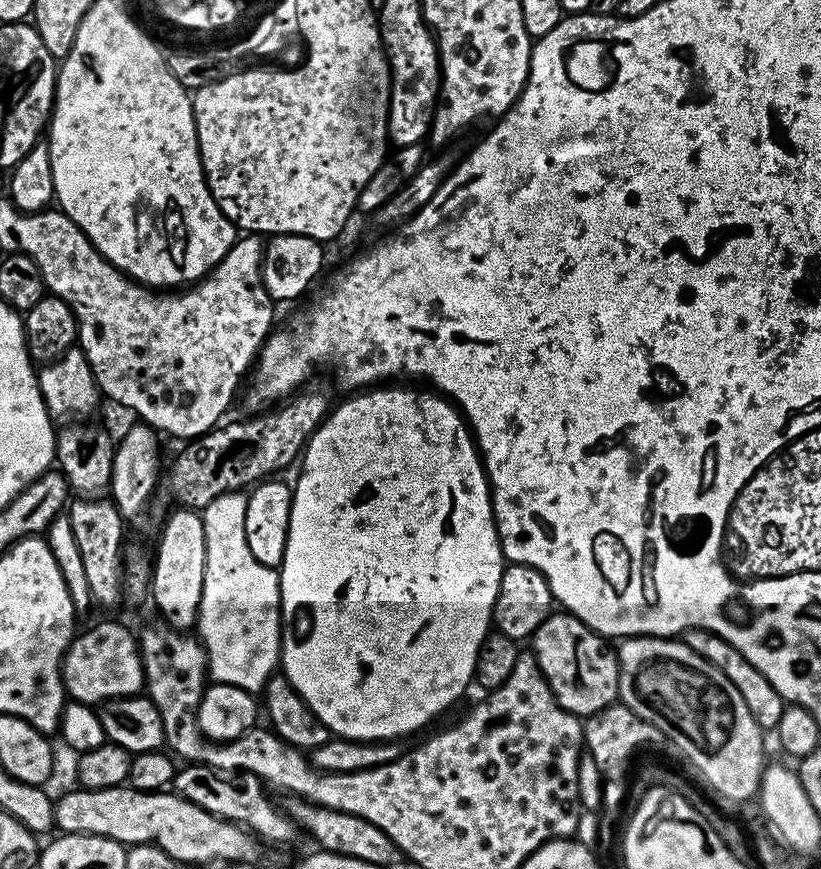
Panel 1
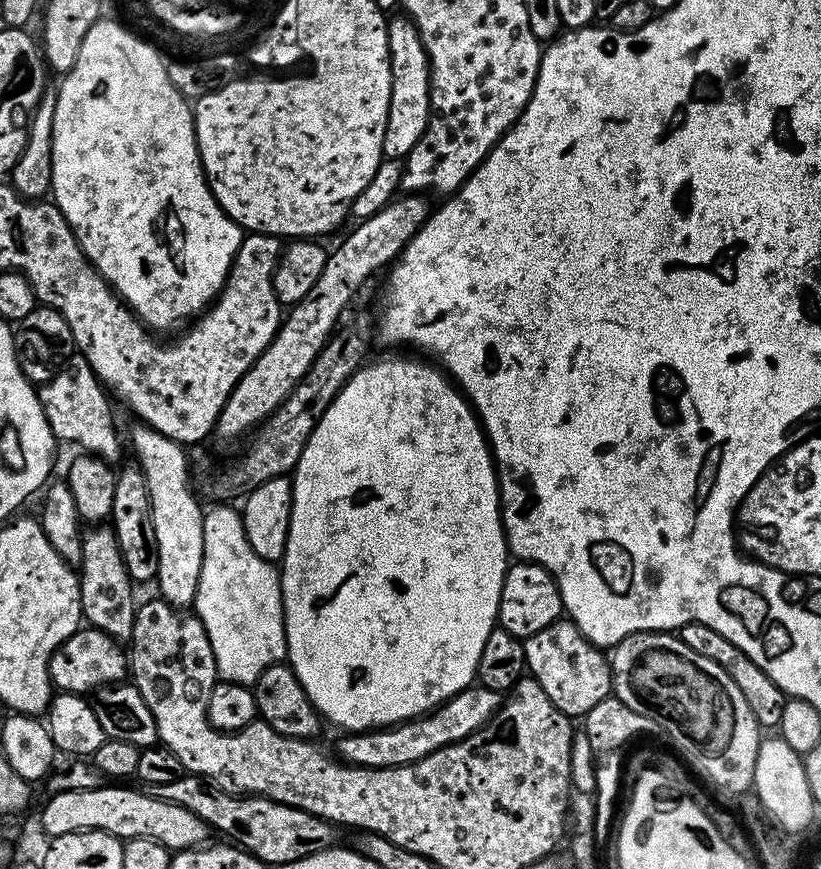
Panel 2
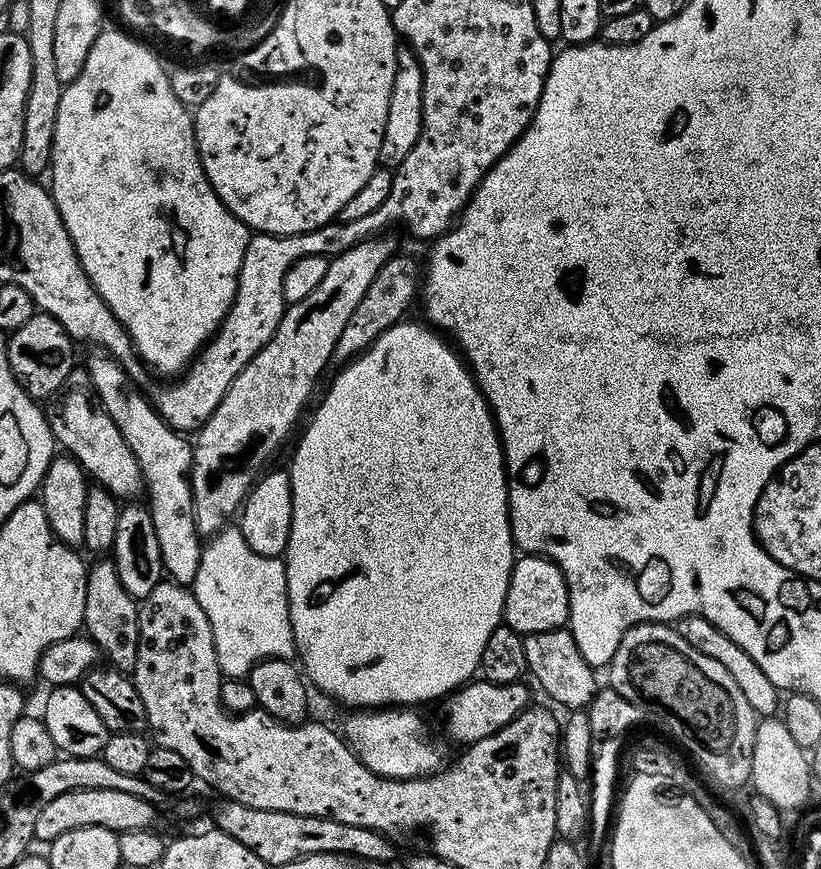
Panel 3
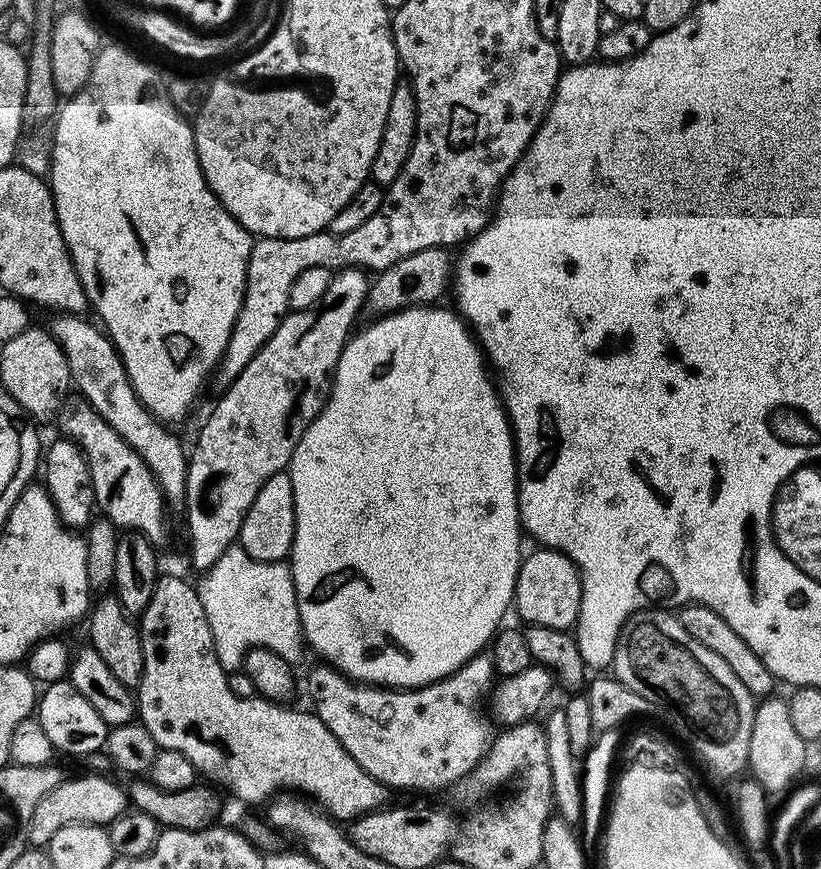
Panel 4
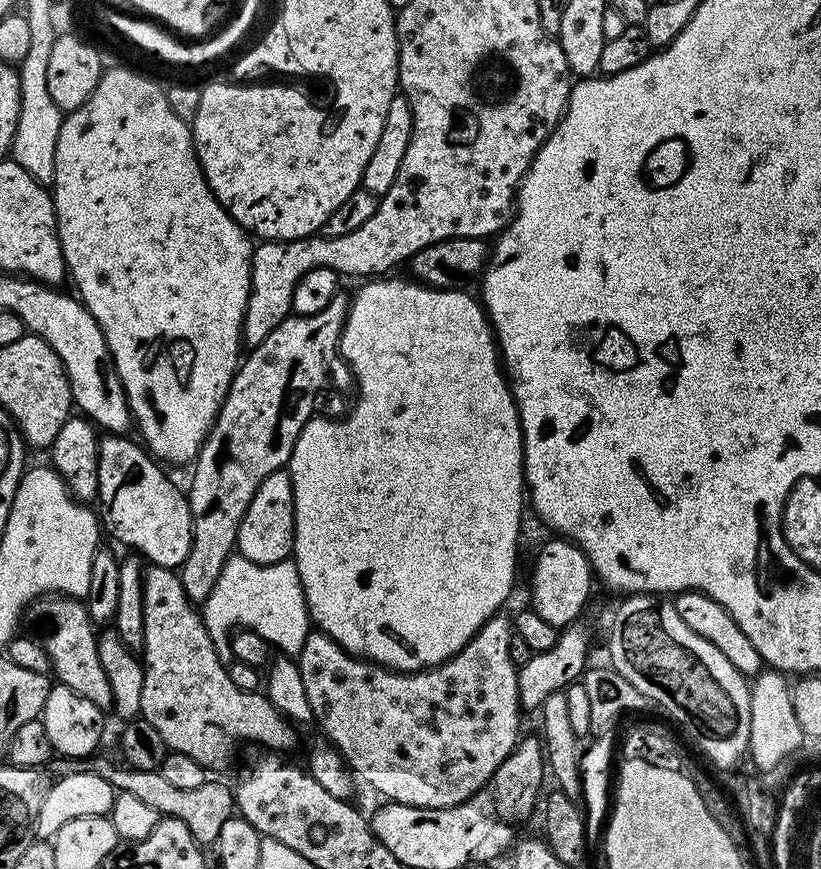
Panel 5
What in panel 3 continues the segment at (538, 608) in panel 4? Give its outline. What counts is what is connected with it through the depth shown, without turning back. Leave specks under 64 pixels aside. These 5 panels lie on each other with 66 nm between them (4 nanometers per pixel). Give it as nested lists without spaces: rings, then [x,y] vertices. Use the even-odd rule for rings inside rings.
[[[524,554],[512,565],[510,582],[504,599],[503,623],[516,632],[529,636],[565,627],[570,614],[568,583],[557,564],[539,554]]]

